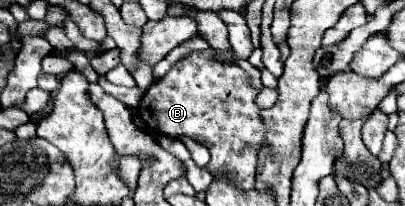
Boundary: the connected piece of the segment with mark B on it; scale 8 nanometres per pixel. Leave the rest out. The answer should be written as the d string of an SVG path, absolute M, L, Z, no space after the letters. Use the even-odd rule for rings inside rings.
M211 49L191 53L159 81L145 91L139 117L149 129L161 131L163 135L179 139L187 135L205 143L211 153L207 165L209 173L229 173L235 177L237 187L253 189L255 169L261 145L265 145L265 123L259 117L259 105L255 97L259 89L251 85L251 77L237 65L223 65L215 59ZM205 139L205 141L203 141Z

